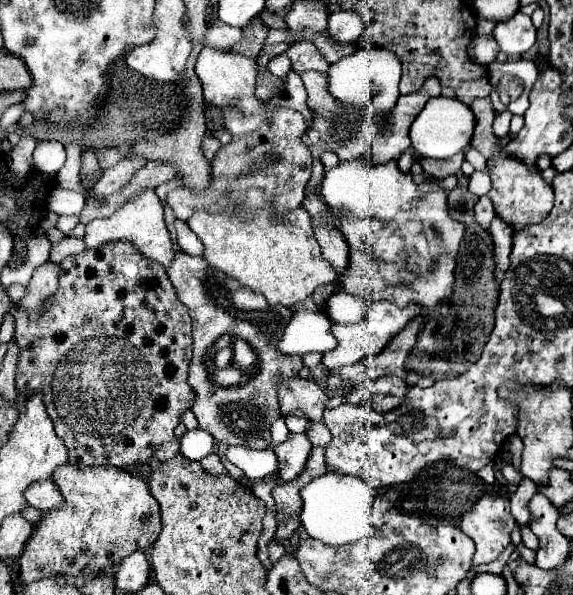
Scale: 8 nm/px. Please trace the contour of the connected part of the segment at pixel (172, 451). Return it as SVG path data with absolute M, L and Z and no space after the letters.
M174 437L172 441L166 441L164 445L160 445L160 449L156 451L156 459L158 461L166 461L166 459L174 457L178 451L180 451L180 439Z

